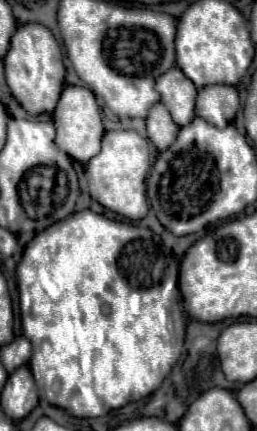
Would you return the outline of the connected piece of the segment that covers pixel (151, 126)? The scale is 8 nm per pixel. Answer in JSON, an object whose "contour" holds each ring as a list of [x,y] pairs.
{"contour":[[[162,102],[152,106],[152,110],[148,112],[146,128],[148,128],[148,138],[154,142],[158,150],[166,150],[176,140],[176,134],[180,130],[180,126],[174,124],[170,112]]]}

